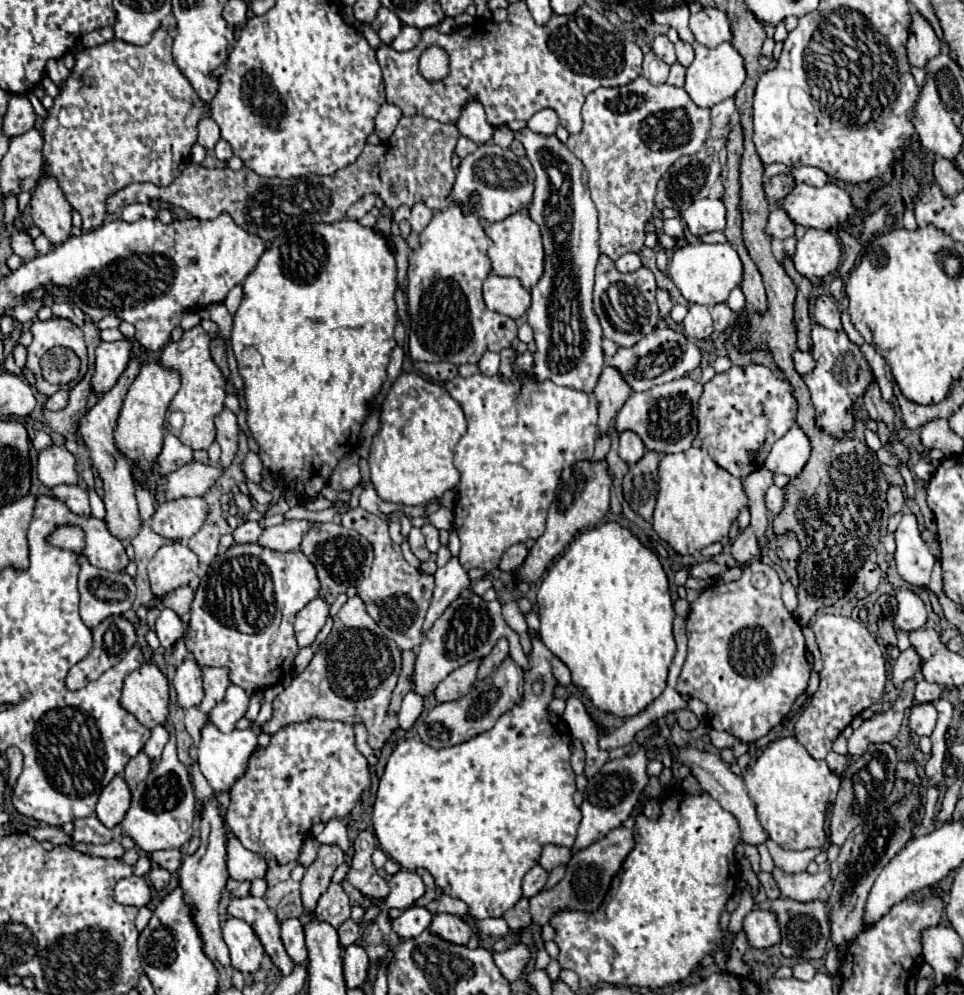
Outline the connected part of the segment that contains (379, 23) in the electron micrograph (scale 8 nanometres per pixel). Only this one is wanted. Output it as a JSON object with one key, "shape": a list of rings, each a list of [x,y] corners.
{"shape":[[[379,7],[379,11],[377,11],[371,27],[377,31],[377,35],[381,37],[381,41],[385,45],[389,45],[399,35],[401,21],[399,21],[399,17],[393,11],[389,11],[385,7]]]}

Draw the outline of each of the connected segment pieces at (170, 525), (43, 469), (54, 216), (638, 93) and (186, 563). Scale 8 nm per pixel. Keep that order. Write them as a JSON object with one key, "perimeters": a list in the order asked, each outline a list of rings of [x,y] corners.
{"perimeters":[[[[181,497],[157,507],[151,529],[167,539],[187,541],[191,539],[209,515],[209,505],[203,497]]],[[[51,445],[49,449],[39,453],[39,467],[37,475],[41,483],[47,487],[71,483],[79,483],[79,471],[77,471],[77,459],[73,453],[69,453],[65,447]]],[[[41,175],[31,197],[33,223],[51,241],[51,245],[71,239],[71,205],[63,197],[57,181]]],[[[639,77],[639,79],[631,81],[629,85],[615,87],[615,89],[605,89],[605,87],[601,87],[601,89],[593,91],[593,93],[587,97],[587,101],[585,101],[585,105],[583,105],[583,121],[585,121],[585,123],[583,123],[583,129],[581,129],[577,135],[569,135],[567,147],[583,161],[585,169],[589,171],[589,189],[591,189],[593,203],[597,205],[597,211],[599,211],[599,235],[601,235],[599,247],[601,247],[601,253],[603,253],[603,255],[607,255],[609,259],[615,261],[615,259],[619,259],[621,255],[625,255],[625,253],[629,253],[629,251],[637,253],[637,251],[643,247],[643,241],[645,241],[645,231],[643,231],[643,227],[645,227],[645,221],[651,219],[653,197],[655,197],[657,181],[665,175],[665,171],[667,171],[679,157],[683,157],[683,155],[693,155],[693,153],[697,153],[697,151],[705,145],[707,131],[711,129],[709,117],[711,117],[711,111],[697,107],[697,105],[691,101],[691,97],[687,95],[687,91],[685,91],[683,87],[675,87],[675,85],[667,85],[667,83],[663,83],[663,85],[651,85],[645,77]]],[[[181,543],[163,545],[147,567],[153,595],[163,597],[165,593],[177,587],[189,585],[195,579],[197,567],[199,559],[187,545]]]]}

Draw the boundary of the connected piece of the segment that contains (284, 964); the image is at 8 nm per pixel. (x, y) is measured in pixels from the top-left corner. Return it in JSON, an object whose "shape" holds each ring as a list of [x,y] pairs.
{"shape":[[[251,895],[245,899],[231,899],[227,911],[231,917],[243,919],[253,927],[253,931],[257,933],[257,937],[265,947],[265,953],[271,957],[271,961],[277,965],[277,969],[283,975],[289,975],[293,971],[295,963],[283,947],[283,941],[279,935],[279,921],[275,913],[267,907],[265,899],[257,899]]]}

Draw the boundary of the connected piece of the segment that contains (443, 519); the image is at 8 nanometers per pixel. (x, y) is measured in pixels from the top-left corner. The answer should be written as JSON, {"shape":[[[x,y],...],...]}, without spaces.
{"shape":[[[441,507],[437,513],[433,513],[428,517],[415,517],[411,523],[415,525],[415,527],[421,528],[421,525],[425,525],[425,523],[431,523],[431,525],[435,525],[437,529],[447,529],[447,531],[451,530],[454,526],[454,513],[452,509]]]}

